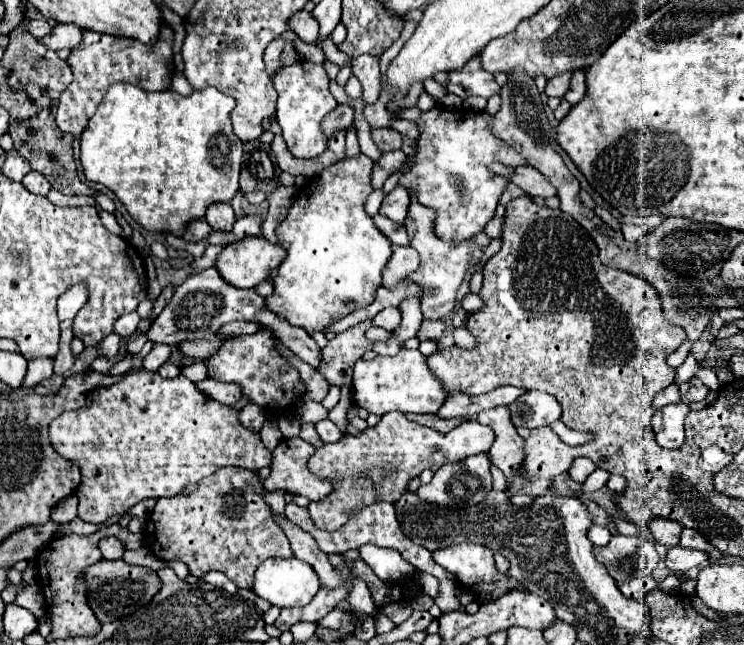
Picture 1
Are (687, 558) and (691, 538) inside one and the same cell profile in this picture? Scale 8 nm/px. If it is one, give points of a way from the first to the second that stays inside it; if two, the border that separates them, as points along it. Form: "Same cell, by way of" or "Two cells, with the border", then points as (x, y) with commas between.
Two cells, with the border (678, 544), (681, 547), (706, 551), (709, 554), (710, 562)

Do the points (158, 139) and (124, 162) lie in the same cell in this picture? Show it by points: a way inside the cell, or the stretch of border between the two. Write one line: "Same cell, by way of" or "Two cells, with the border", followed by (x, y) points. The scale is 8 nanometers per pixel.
Same cell, by way of (148, 161)

